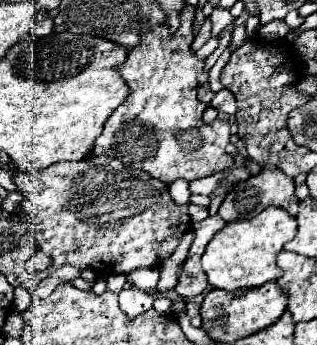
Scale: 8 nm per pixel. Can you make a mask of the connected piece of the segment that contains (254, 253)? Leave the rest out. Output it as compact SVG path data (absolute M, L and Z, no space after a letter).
M278 207L264 209L252 219L226 223L226 227L212 237L202 255L202 267L208 275L208 283L216 289L236 291L276 281L278 277L282 277L282 269L276 267L276 257L282 251L284 243L296 235L296 231L296 219Z

